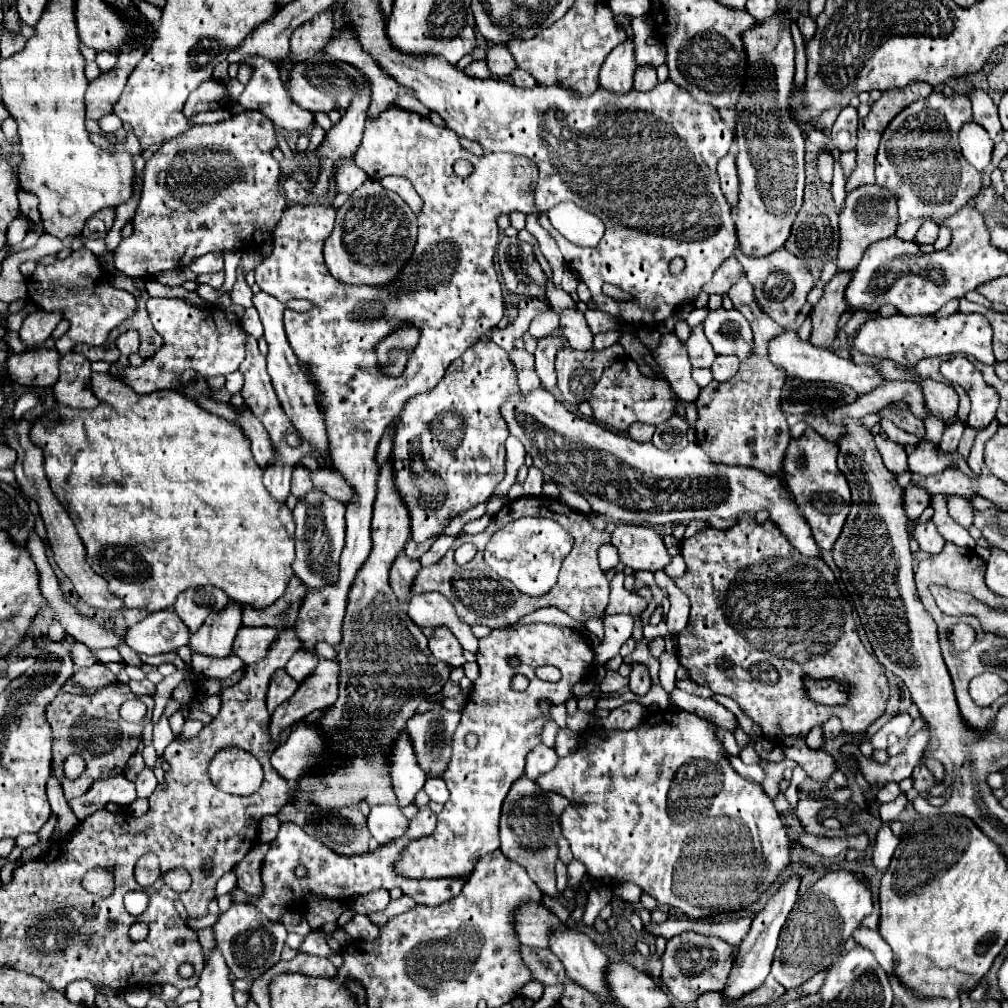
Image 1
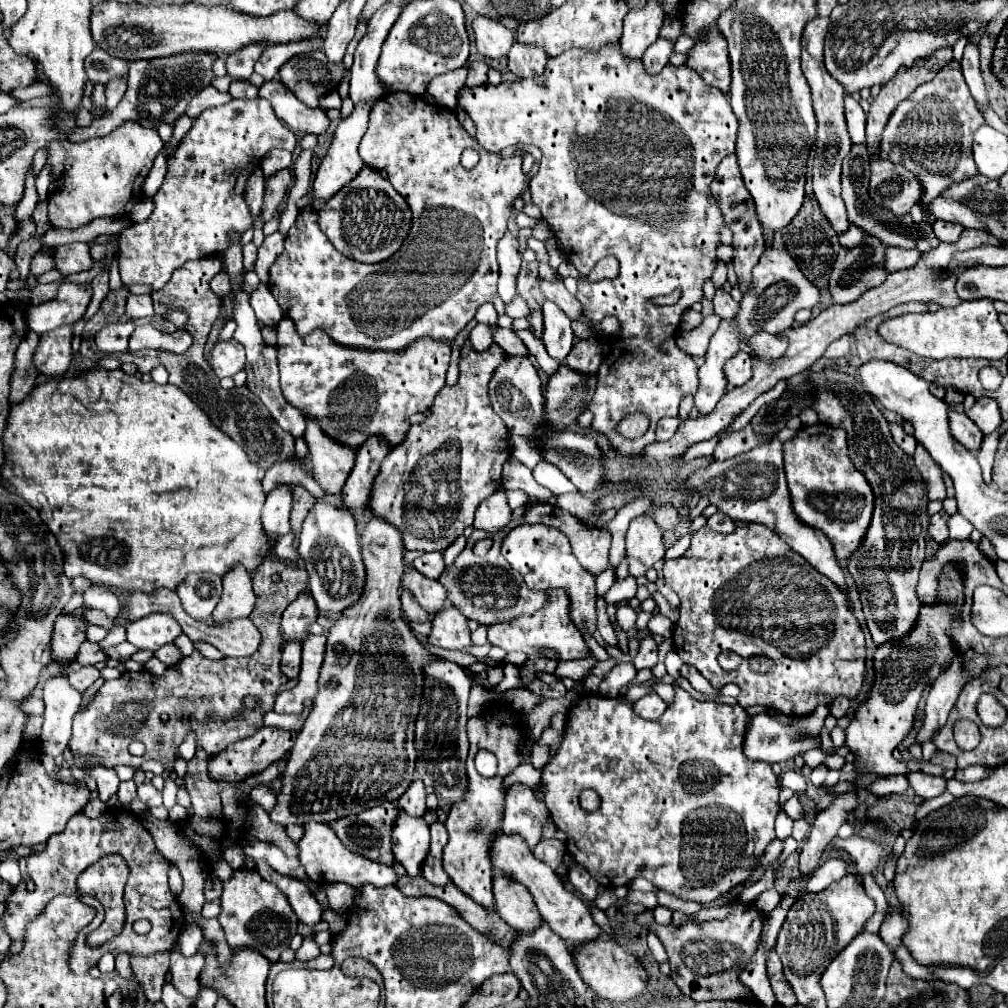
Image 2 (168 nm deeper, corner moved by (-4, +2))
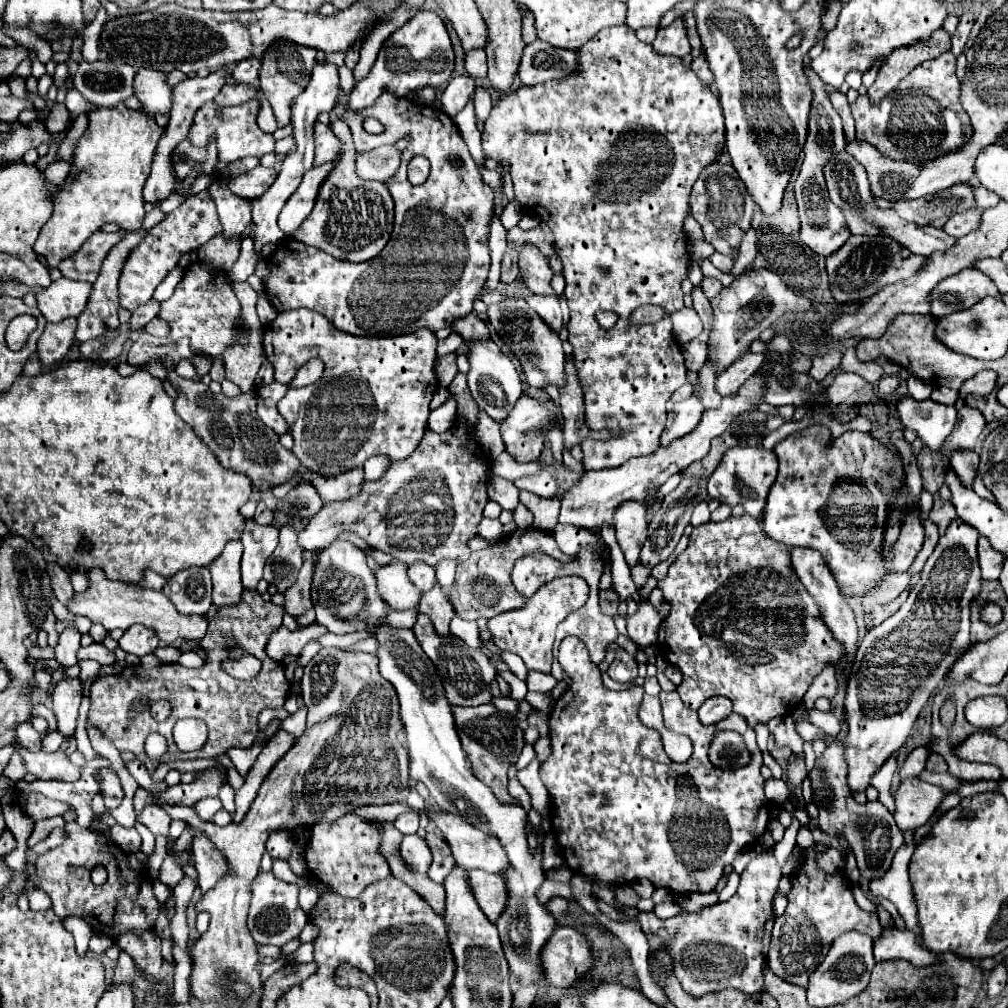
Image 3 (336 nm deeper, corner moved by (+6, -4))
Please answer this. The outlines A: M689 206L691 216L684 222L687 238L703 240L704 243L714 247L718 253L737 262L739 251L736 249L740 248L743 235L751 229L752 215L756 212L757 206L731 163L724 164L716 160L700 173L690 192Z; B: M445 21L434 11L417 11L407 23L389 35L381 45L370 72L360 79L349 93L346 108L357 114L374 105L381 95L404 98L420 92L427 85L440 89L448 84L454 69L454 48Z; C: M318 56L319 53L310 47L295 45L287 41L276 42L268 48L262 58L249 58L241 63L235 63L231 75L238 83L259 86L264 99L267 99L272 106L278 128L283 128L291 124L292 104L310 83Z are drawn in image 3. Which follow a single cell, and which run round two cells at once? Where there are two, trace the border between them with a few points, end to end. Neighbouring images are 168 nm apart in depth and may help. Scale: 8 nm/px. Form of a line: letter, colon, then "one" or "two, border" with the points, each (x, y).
A: two, border (690, 216), (701, 227), (704, 240)
B: one
C: two, border (261, 58), (261, 66), (258, 69), (259, 85)

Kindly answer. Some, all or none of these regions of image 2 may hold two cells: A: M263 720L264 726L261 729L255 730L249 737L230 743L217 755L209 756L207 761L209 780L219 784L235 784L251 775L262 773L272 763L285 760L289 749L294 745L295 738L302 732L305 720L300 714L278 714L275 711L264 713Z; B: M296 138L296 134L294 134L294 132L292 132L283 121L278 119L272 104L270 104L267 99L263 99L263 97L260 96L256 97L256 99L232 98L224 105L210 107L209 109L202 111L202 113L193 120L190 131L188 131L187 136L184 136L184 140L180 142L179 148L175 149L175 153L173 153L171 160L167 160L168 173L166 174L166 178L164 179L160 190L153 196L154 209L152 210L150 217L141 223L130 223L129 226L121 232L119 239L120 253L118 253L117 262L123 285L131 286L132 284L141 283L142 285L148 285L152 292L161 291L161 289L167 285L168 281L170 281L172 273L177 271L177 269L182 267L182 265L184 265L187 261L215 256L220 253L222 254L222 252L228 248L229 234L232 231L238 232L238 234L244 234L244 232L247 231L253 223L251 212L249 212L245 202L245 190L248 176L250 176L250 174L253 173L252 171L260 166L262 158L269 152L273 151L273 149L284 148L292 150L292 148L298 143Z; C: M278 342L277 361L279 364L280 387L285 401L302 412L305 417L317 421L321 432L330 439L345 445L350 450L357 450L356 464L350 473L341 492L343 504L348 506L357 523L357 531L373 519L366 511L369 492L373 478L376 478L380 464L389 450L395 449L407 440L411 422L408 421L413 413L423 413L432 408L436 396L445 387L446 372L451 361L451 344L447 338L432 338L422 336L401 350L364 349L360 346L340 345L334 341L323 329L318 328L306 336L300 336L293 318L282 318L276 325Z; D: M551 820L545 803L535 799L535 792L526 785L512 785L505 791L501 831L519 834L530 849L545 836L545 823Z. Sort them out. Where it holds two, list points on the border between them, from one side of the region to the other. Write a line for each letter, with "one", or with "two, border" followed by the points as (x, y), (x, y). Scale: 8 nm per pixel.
A: two, border (264, 726), (271, 725), (284, 728), (295, 737)
B: one
C: two, border (356, 449), (371, 435), (378, 436), (389, 449)
D: one

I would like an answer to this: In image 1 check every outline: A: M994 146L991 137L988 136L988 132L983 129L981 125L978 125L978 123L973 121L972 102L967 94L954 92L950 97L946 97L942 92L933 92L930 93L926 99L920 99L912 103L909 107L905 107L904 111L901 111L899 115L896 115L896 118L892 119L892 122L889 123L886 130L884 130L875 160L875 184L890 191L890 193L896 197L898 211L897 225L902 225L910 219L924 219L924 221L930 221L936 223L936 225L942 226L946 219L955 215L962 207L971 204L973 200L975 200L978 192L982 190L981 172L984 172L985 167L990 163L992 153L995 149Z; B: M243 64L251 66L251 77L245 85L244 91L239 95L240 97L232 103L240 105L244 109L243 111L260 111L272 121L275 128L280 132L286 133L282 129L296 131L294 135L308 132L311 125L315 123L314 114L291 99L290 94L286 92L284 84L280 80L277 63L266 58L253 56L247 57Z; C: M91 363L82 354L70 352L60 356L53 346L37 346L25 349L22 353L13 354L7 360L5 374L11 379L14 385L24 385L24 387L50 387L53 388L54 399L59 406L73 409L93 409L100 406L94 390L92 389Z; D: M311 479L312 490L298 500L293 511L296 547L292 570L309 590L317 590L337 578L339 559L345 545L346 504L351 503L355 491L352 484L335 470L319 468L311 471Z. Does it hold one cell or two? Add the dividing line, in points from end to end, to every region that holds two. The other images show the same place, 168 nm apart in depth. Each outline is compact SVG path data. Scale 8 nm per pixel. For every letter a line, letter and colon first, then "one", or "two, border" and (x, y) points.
A: two, border (972, 120), (968, 120), (958, 129), (957, 140), (960, 153), (980, 172)
B: one
C: two, border (61, 356), (58, 362), (58, 378), (53, 387)
D: two, border (313, 488), (321, 489), (329, 496), (345, 504)

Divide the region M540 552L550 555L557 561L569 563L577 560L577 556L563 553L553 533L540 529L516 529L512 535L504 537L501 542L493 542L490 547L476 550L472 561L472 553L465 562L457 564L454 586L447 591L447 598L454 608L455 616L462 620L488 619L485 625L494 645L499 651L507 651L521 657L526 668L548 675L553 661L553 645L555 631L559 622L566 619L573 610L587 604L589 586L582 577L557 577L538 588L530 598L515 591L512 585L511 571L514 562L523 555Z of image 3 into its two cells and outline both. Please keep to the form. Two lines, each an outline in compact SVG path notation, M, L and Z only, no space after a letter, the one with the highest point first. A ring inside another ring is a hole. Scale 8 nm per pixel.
M533 527L516 529L512 535L504 537L501 542L493 542L490 547L476 550L474 557L478 561L472 561L472 553L470 553L469 559L457 564L454 586L447 591L447 598L454 608L455 616L462 620L476 620L480 617L490 620L491 617L497 617L506 611L521 609L523 604L527 603L527 598L523 598L523 595L515 591L511 571L518 558L536 552L550 555L553 559L564 563L577 560L577 556L563 553L558 548L553 533L533 529Z
M557 577L538 588L533 597L527 598L527 603L521 609L514 609L491 617L485 625L494 645L499 651L507 651L521 657L526 668L548 675L553 661L553 645L555 631L559 622L566 619L573 610L587 604L589 586L582 577Z

